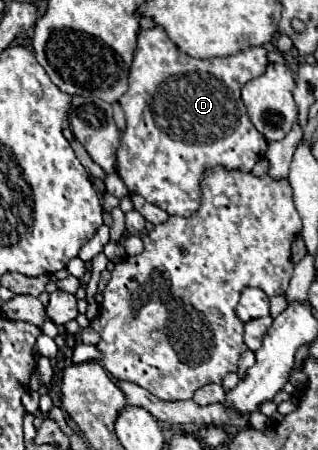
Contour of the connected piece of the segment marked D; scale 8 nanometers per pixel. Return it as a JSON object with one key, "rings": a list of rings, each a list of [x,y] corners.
{"rings":[[[153,27],[153,29],[143,29],[139,33],[139,41],[137,41],[137,53],[135,53],[135,59],[133,59],[133,65],[131,65],[131,71],[129,71],[129,91],[119,99],[123,111],[125,111],[125,119],[127,119],[127,127],[125,131],[121,131],[121,145],[119,145],[119,151],[117,151],[117,173],[119,177],[123,179],[123,183],[127,185],[129,193],[133,195],[141,195],[145,201],[165,209],[169,215],[177,215],[177,217],[191,217],[199,205],[201,205],[201,179],[205,175],[207,169],[213,169],[213,167],[225,167],[229,171],[237,169],[237,171],[251,171],[253,165],[265,157],[265,151],[267,151],[267,141],[265,137],[261,137],[261,133],[255,129],[255,125],[251,123],[249,115],[247,115],[247,109],[243,105],[243,99],[241,99],[241,87],[263,75],[265,73],[265,67],[267,67],[267,49],[265,47],[249,47],[245,51],[239,51],[235,55],[229,55],[229,57],[215,57],[215,59],[195,59],[195,57],[189,57],[187,53],[179,51],[179,47],[169,39],[169,35],[165,33],[163,27]]]}

